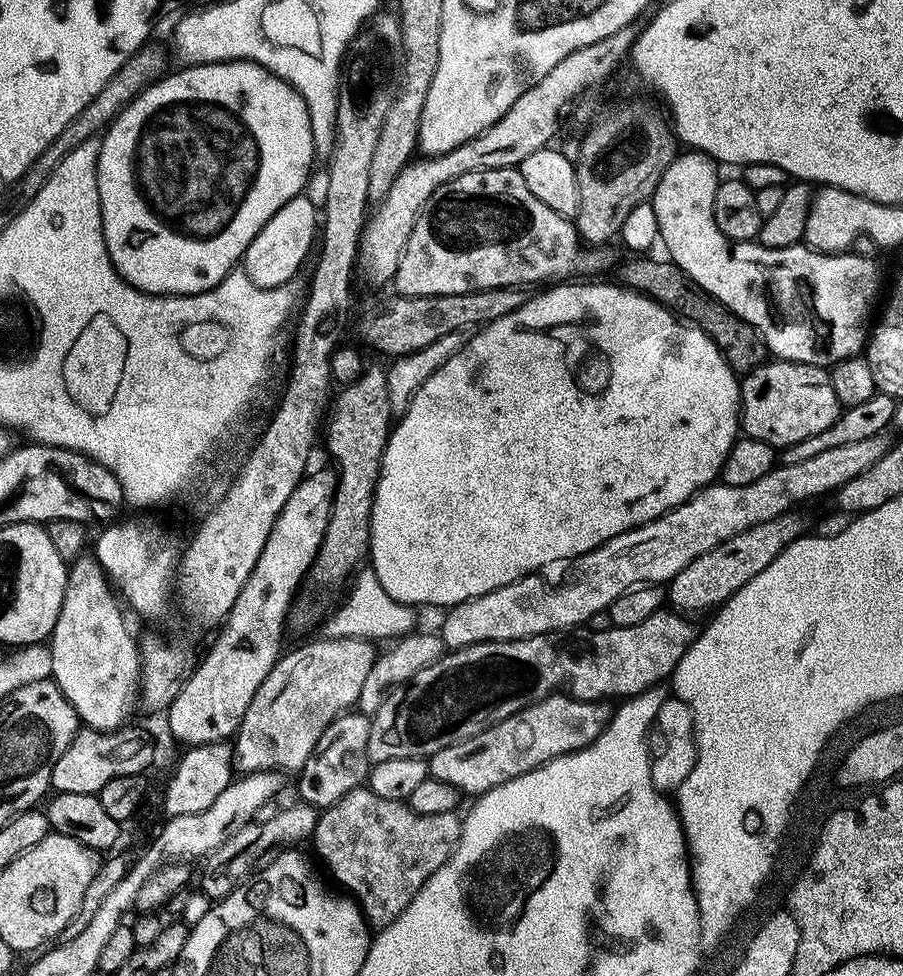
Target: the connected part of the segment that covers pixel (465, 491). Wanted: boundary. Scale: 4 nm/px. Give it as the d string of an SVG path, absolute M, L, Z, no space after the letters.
M580 282L557 283L555 286L544 290L549 290L549 292L544 292L541 296L533 295L521 308L506 314L506 318L498 318L492 324L483 325L477 331L480 333L477 336L475 333L475 335L469 338L462 346L462 350L458 350L458 354L451 356L441 368L434 370L434 374L430 374L430 378L426 378L426 382L422 382L422 386L414 394L414 398L408 403L407 408L399 413L394 427L389 431L388 445L384 448L382 462L380 463L380 477L376 483L376 494L372 498L368 556L370 557L370 564L372 560L372 565L370 565L372 575L380 583L382 590L386 590L386 594L390 594L390 598L394 598L400 604L409 606L444 604L443 606L451 606L466 602L472 596L490 594L490 590L498 590L502 586L506 586L510 582L514 582L518 578L522 578L526 574L546 566L546 562L558 562L562 558L581 556L598 546L602 546L607 540L614 538L618 534L629 532L632 528L641 528L644 524L649 524L654 518L666 514L670 509L678 507L679 504L686 503L696 492L707 488L709 484L719 477L720 468L726 462L733 444L738 439L738 433L741 431L741 381L738 379L732 365L728 363L728 359L724 356L719 345L702 329L697 328L696 325L685 322L676 313L669 312L667 308L663 308L656 300L652 300L649 296L644 296L640 292L633 292L631 288L625 288L616 282L611 282L612 284L576 283Z

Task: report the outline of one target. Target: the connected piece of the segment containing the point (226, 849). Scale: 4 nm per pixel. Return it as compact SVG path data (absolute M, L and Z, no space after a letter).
M295 803L280 806L274 818L268 819L267 822L253 820L251 824L242 826L242 830L235 832L229 840L222 842L222 846L218 846L209 854L203 861L204 869L198 872L200 888L209 896L209 901L224 900L235 888L241 887L253 875L254 869L257 867L256 859L264 855L267 857L269 855L267 852L275 844L296 846L299 845L296 844L299 840L307 841L311 837L312 831L316 828L317 809L313 808L311 804Z

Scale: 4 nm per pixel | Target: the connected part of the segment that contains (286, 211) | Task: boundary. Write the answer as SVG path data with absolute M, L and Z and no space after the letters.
M301 194L290 198L286 206L282 206L258 230L254 242L246 250L242 261L242 270L254 282L263 288L277 288L289 283L292 275L304 264L308 251L313 251L314 241L318 236L318 208L310 203L307 195Z

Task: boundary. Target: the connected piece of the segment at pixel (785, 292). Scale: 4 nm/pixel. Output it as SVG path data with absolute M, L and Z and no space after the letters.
M695 150L681 151L676 159L670 162L670 166L666 166L650 203L654 206L654 218L658 218L659 243L664 244L665 250L668 251L667 259L676 267L682 269L707 296L714 297L719 304L726 306L734 314L738 314L738 318L750 322L750 326L754 326L756 331L764 337L764 342L773 357L782 360L793 360L799 364L831 366L838 363L839 360L861 355L866 348L866 333L869 331L870 317L873 315L872 303L875 302L876 295L880 292L880 272L876 269L875 262L868 256L855 256L855 251L852 250L847 252L819 252L803 242L785 248L767 248L759 242L751 240L728 240L722 234L722 230L718 230L718 222L714 222L714 210L711 206L714 202L714 190L721 182L721 177L716 176L716 168L718 169L717 161L713 160L711 156L706 156L703 152Z

